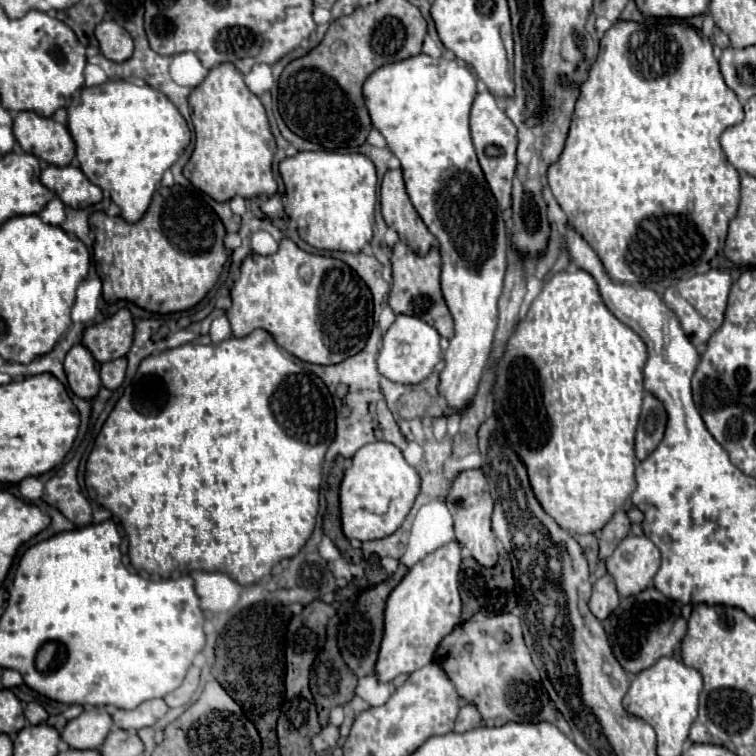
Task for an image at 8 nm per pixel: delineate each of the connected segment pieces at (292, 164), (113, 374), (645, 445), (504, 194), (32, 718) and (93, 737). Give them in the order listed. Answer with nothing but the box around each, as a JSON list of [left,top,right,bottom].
[[280,150,376,252],[100,358,126,390],[636,392,668,460],[470,92,518,210],[24,702,48,724],[62,706,112,750]]

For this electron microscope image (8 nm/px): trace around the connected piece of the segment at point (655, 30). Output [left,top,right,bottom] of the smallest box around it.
[548,20,744,284]

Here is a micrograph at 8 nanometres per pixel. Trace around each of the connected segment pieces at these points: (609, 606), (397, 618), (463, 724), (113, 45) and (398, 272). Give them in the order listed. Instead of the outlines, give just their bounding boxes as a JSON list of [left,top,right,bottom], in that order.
[[590,574,620,622],[376,542,462,682],[454,704,480,732],[96,20,134,62],[390,240,454,338]]

